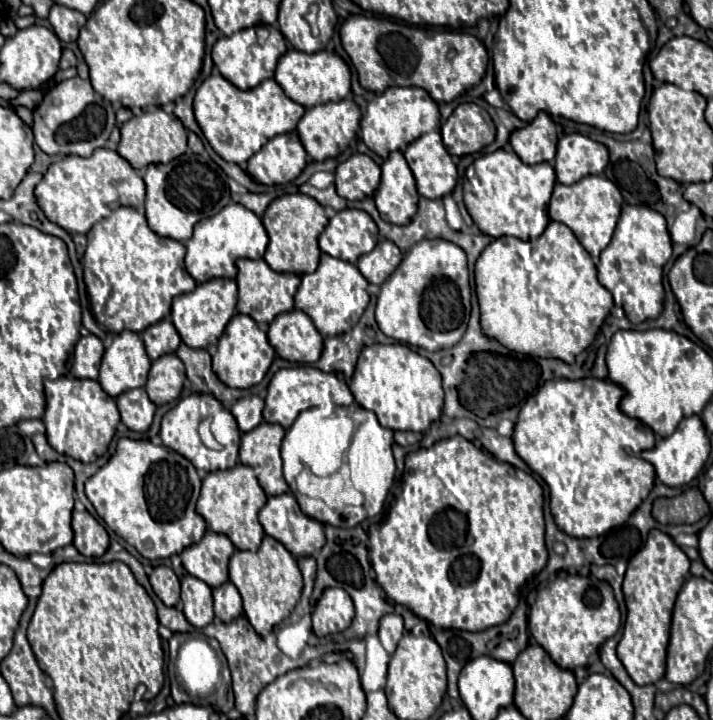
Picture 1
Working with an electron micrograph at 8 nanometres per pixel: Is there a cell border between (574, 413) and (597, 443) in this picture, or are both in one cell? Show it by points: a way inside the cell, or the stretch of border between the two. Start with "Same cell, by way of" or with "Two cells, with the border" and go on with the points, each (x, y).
Same cell, by way of (585, 428)

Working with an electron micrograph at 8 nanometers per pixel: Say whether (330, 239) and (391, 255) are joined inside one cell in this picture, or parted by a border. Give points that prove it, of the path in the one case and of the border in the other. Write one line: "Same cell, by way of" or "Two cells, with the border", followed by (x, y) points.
Two cells, with the border (356, 264), (361, 256), (364, 256), (365, 254), (368, 254), (369, 252), (373, 251), (373, 248), (377, 245), (378, 239), (381, 238)

